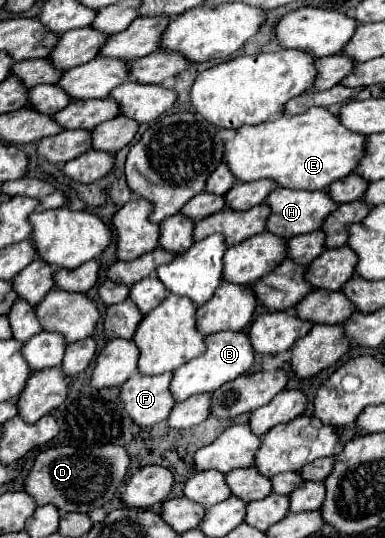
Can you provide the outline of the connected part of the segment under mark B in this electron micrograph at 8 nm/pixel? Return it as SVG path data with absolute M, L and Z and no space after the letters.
M217 332L211 336L205 336L205 354L201 354L199 358L189 360L187 364L179 366L173 372L173 380L171 380L171 396L177 402L187 400L193 394L207 394L207 392L215 392L219 386L223 386L229 380L235 380L237 376L249 372L249 368L253 366L253 358L255 352L249 344L249 336L243 332Z

